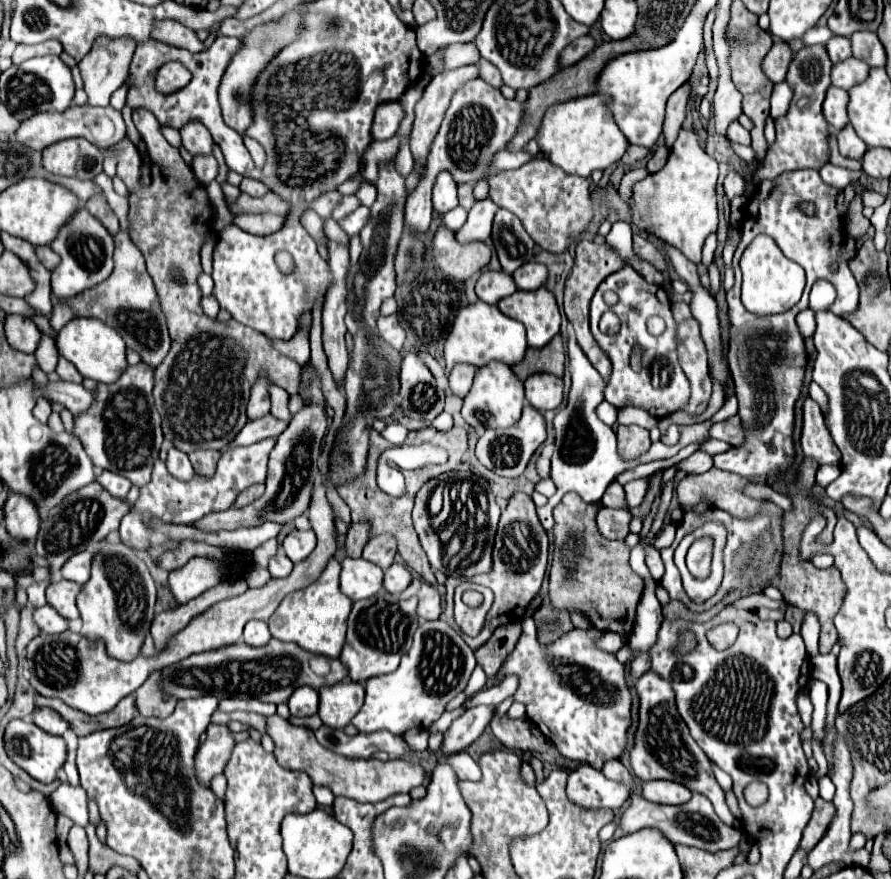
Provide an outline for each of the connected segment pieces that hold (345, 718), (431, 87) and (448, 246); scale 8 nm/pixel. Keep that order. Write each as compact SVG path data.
M341 681L331 687L319 689L319 711L323 725L343 729L359 713L365 689L355 681Z
M465 65L465 67L457 67L457 69L451 69L451 71L439 73L425 87L423 97L421 97L421 101L415 107L415 123L413 123L413 131L411 131L411 153L413 153L415 163L419 163L419 167L421 167L419 169L421 175L423 175L423 169L425 169L425 159L427 159L427 153L429 153L429 143L435 139L435 135L439 131L439 125L443 121L443 115L445 115L445 111L449 107L449 99L453 97L453 93L461 85L465 85L467 81L477 79L477 77L479 77L479 67L477 65Z
M445 225L437 229L433 245L437 267L459 281L467 281L491 259L491 249L485 243L457 243L455 231Z

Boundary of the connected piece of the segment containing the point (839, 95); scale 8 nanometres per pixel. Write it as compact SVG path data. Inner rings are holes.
M833 85L827 89L827 97L823 103L823 115L825 115L827 123L831 127L835 127L835 131L841 131L849 123L847 101L849 101L849 95L845 89L837 89Z

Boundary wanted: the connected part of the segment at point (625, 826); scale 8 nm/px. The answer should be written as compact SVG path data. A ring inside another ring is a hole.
M631 789L629 791L629 807L623 811L623 815L619 819L619 827L623 833L633 833L633 831L639 831L643 827L655 827L673 845L677 845L677 843L693 845L693 847L699 847L705 851L723 851L723 849L735 847L741 841L741 831L725 825L715 815L709 799L705 799L705 795L697 795L697 793L691 797L689 803L685 803L681 807L665 807L665 805L649 803L645 797L635 793L635 789Z

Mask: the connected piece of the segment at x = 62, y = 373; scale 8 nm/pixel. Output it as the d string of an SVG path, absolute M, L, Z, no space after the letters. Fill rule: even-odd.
M59 357L59 363L57 363L57 375L59 375L63 381L71 381L71 383L81 383L81 381L83 381L81 373L79 373L65 357Z

